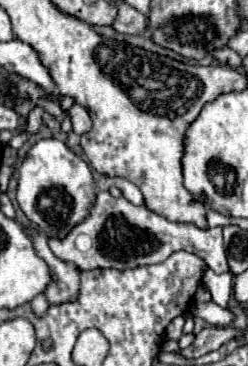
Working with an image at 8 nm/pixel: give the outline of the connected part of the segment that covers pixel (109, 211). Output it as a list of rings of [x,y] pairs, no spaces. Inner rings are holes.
[[[98,192],[96,204],[90,210],[90,216],[78,224],[64,240],[48,240],[50,250],[64,262],[74,264],[78,270],[132,270],[140,266],[150,266],[164,262],[172,252],[186,250],[198,254],[216,274],[228,272],[228,260],[224,250],[223,228],[200,230],[192,224],[176,224],[166,218],[150,212],[146,206],[134,206],[126,198],[114,198],[110,192]]]

